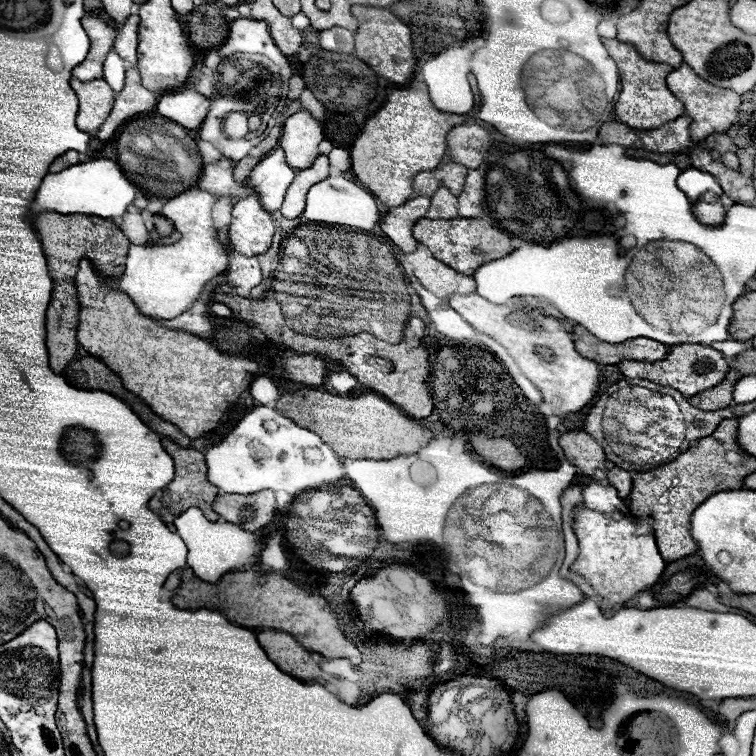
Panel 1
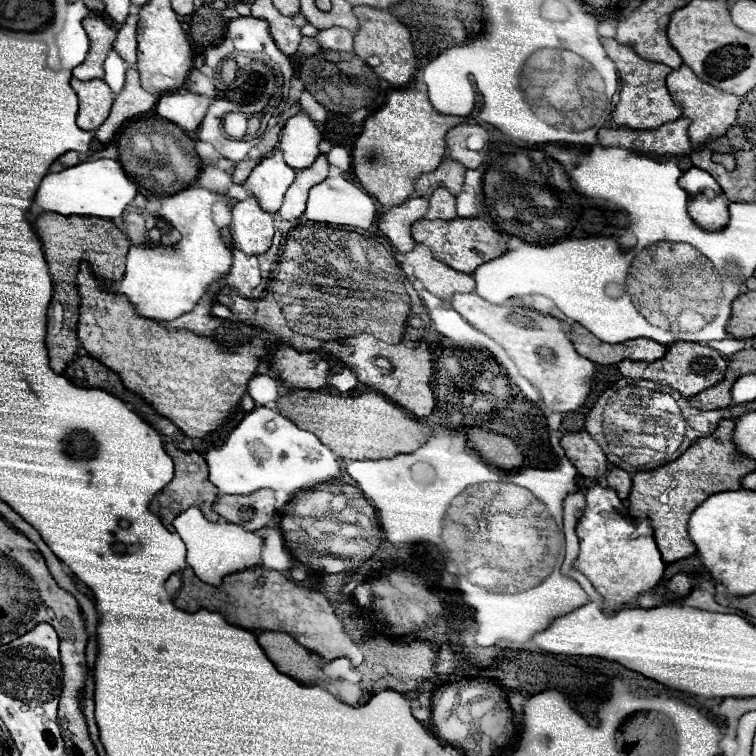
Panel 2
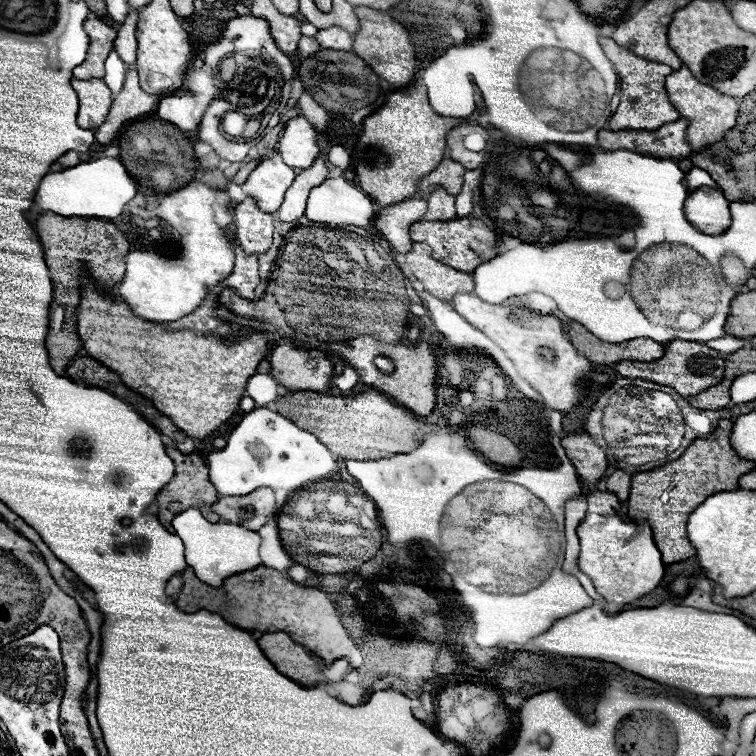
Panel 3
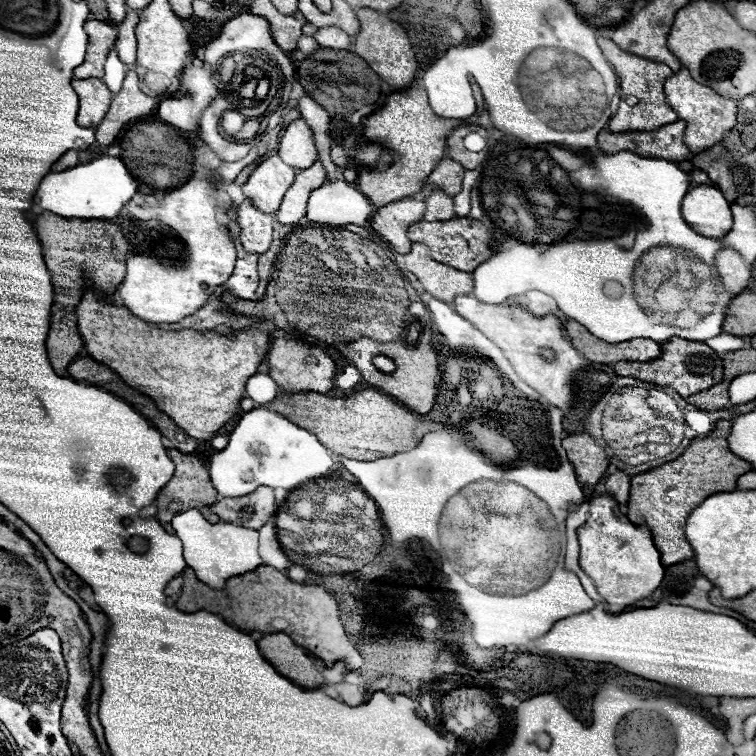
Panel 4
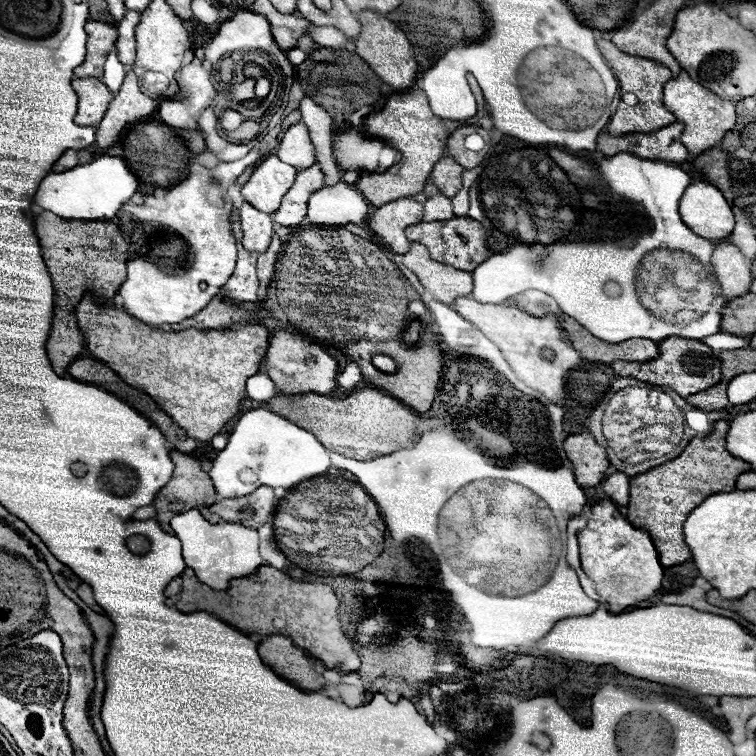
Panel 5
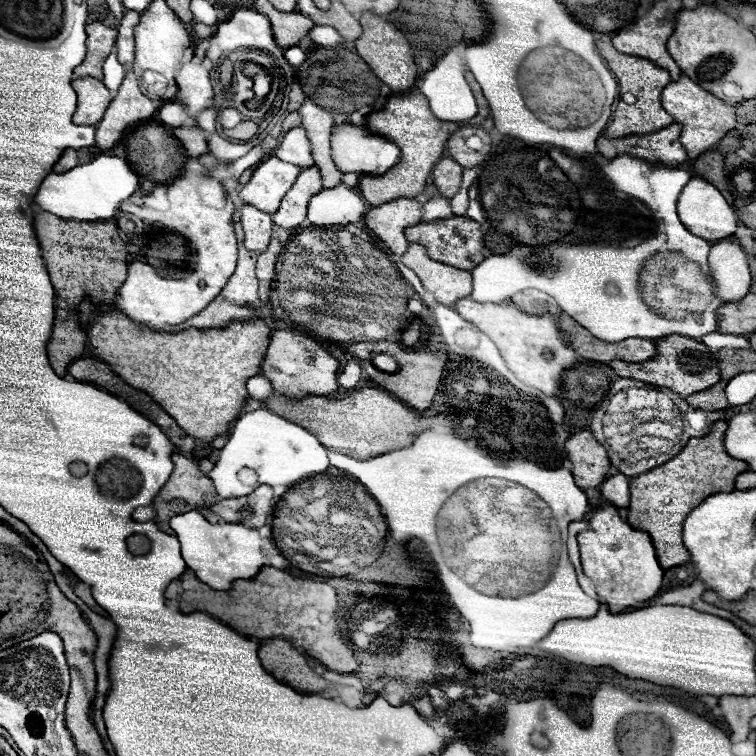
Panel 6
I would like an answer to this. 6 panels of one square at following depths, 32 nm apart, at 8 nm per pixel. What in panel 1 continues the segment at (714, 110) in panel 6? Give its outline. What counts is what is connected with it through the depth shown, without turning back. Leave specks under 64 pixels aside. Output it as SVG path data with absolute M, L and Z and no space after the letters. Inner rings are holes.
M682 64L678 70L670 72L666 82L668 82L668 88L672 90L672 94L676 94L676 98L680 98L684 102L684 110L692 118L690 134L692 134L694 142L700 142L708 134L714 134L714 132L726 132L736 122L738 106L740 106L742 98L728 88L720 88L720 86L706 82L688 64Z

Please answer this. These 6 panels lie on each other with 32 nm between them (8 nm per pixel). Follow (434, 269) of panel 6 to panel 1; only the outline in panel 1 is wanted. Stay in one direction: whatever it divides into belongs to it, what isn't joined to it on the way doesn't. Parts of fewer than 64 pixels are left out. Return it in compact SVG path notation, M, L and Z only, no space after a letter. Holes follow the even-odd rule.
M418 244L414 252L406 254L406 260L414 264L414 276L422 282L422 286L438 298L450 298L452 294L470 294L476 290L472 276L464 276L444 262L436 260L424 244Z

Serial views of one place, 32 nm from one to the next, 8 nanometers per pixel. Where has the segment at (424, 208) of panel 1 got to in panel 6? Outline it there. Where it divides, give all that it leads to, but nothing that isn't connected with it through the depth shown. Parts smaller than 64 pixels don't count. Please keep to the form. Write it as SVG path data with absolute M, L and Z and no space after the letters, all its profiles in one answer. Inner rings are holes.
M398 198L382 206L370 208L364 222L366 226L396 254L402 256L408 250L404 230L416 226L422 220L422 204L412 198Z

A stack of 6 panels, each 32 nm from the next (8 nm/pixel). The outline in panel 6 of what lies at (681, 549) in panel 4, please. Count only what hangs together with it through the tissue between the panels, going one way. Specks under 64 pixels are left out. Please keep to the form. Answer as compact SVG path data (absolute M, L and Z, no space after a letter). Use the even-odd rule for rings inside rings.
M718 420L712 424L712 430L704 438L692 438L686 448L668 460L666 464L630 478L630 506L628 506L628 522L632 528L644 530L650 534L658 562L662 568L680 566L690 560L690 552L682 542L682 524L684 518L708 496L718 492L732 492L736 474L748 470L748 464L732 458L724 450L724 434L728 424Z

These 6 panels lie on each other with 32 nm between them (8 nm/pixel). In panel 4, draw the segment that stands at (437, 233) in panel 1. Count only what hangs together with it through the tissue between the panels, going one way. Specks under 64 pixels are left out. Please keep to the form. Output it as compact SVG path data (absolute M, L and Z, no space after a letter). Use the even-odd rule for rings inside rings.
M452 218L442 222L416 222L408 228L408 238L412 242L424 242L432 250L432 258L448 266L456 266L456 270L468 270L474 272L476 266L480 266L484 260L492 258L496 252L490 246L492 234L480 220L472 218Z

